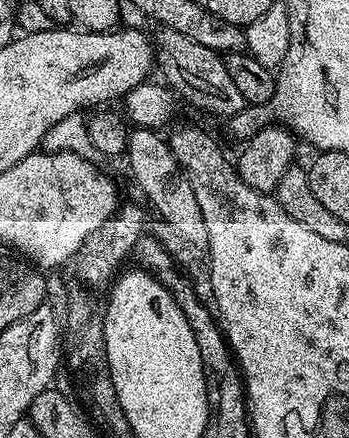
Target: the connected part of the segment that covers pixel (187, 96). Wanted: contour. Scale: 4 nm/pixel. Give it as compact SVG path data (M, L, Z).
M167 27L153 32L152 42L156 52L157 70L162 70L161 78L165 86L169 87L181 102L183 99L184 102L191 103L196 110L203 111L206 115L233 117L247 110L248 105L236 90L232 76L226 68L226 60L219 52L208 49L197 39L184 37L184 33L176 33Z

